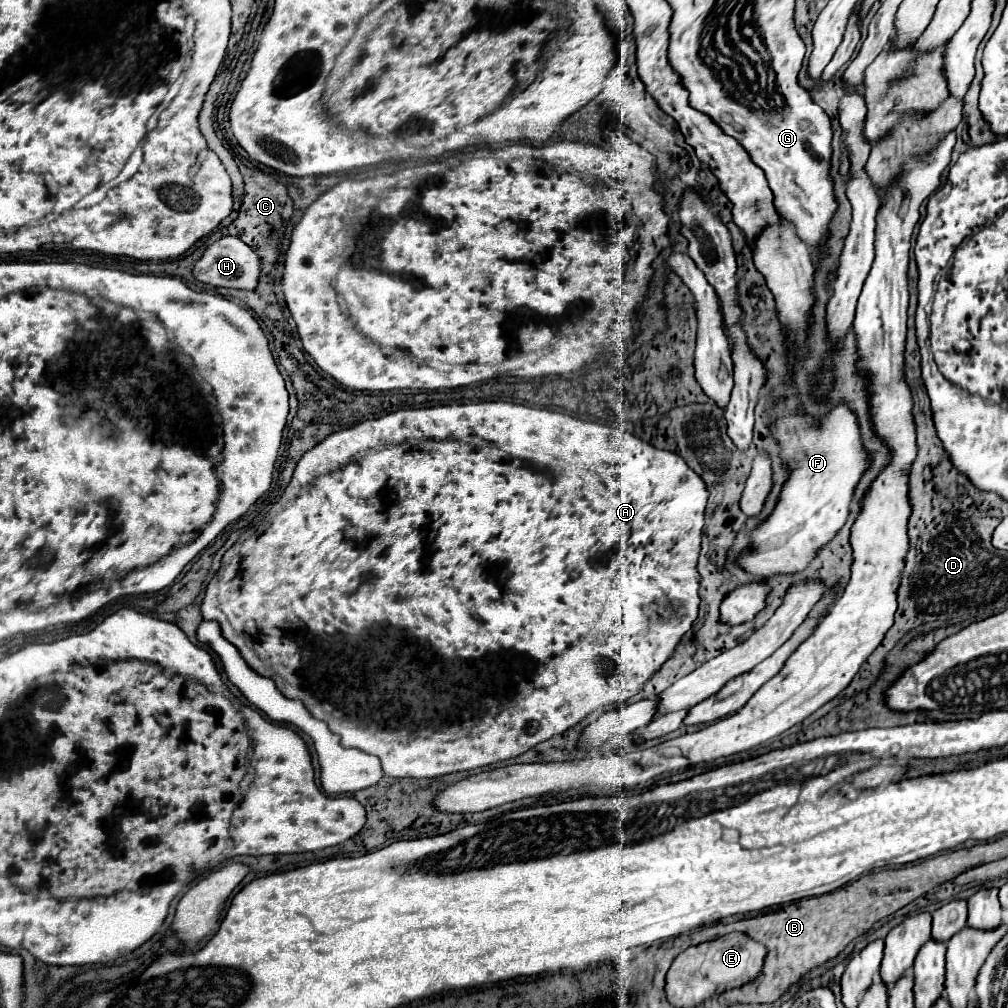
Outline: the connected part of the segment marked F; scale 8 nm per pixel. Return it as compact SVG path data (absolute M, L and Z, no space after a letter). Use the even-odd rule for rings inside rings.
M783 381L781 385L777 385L769 397L771 397L771 403L767 405L765 413L771 419L769 429L781 445L781 459L783 459L783 467L787 469L787 481L781 489L775 509L761 525L757 525L749 533L749 545L737 557L737 565L745 573L761 575L761 577L801 573L809 567L811 561L817 559L819 551L827 543L831 543L835 539L835 535L845 527L847 517L849 517L849 507L855 499L855 487L873 463L873 459L865 451L863 439L859 433L857 413L849 405L845 405L845 403L833 405L833 409L821 417L807 415L805 411L801 411L799 391L795 387L795 383L791 383L791 381ZM801 525L805 525L805 531L799 535Z

